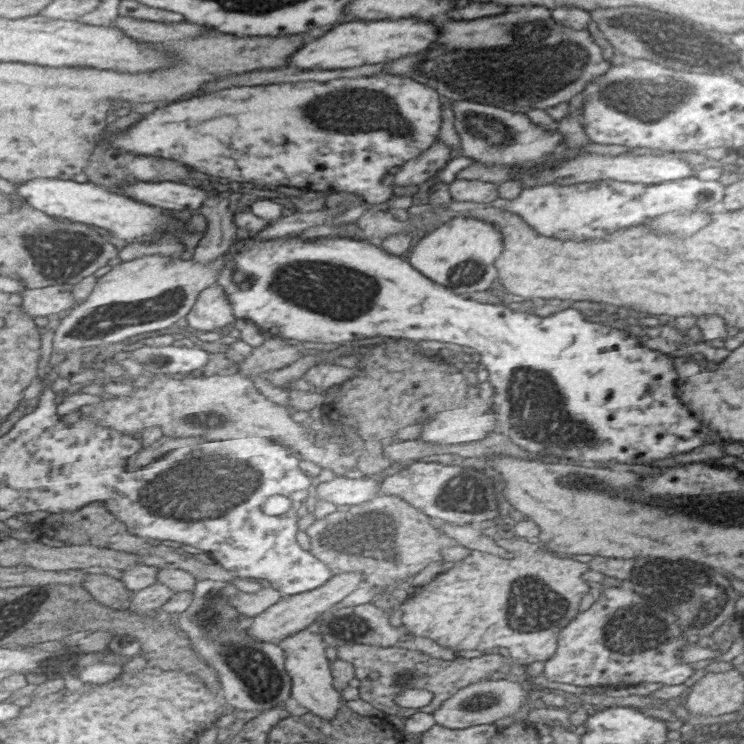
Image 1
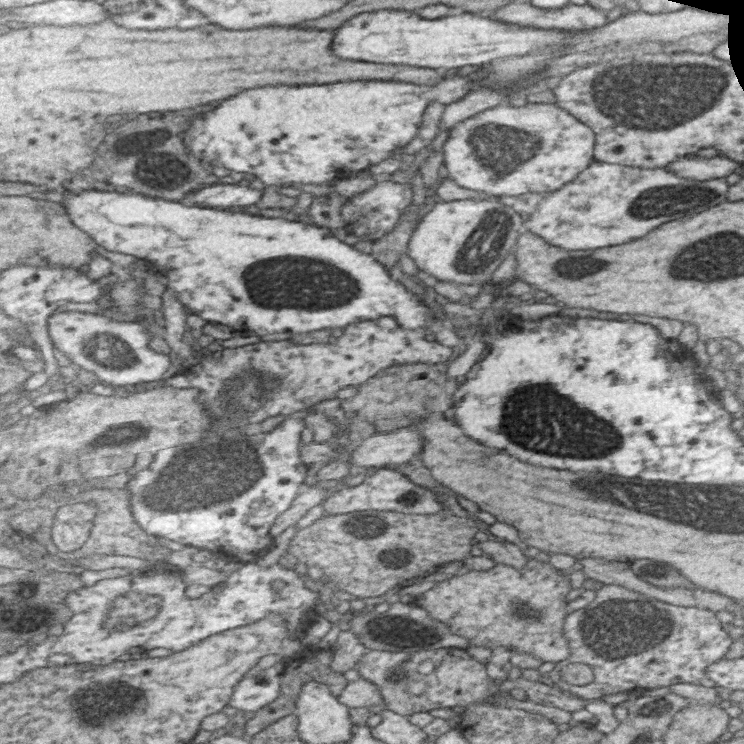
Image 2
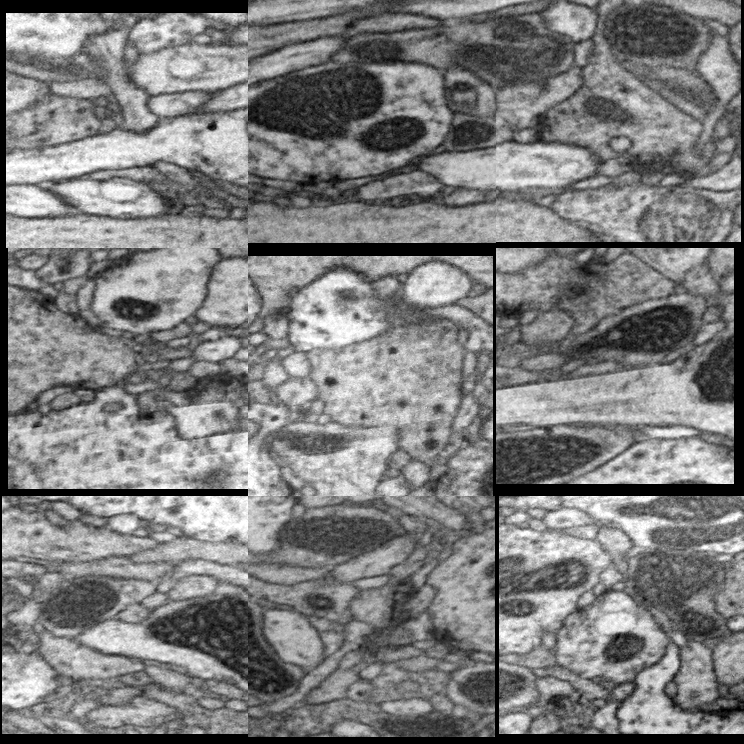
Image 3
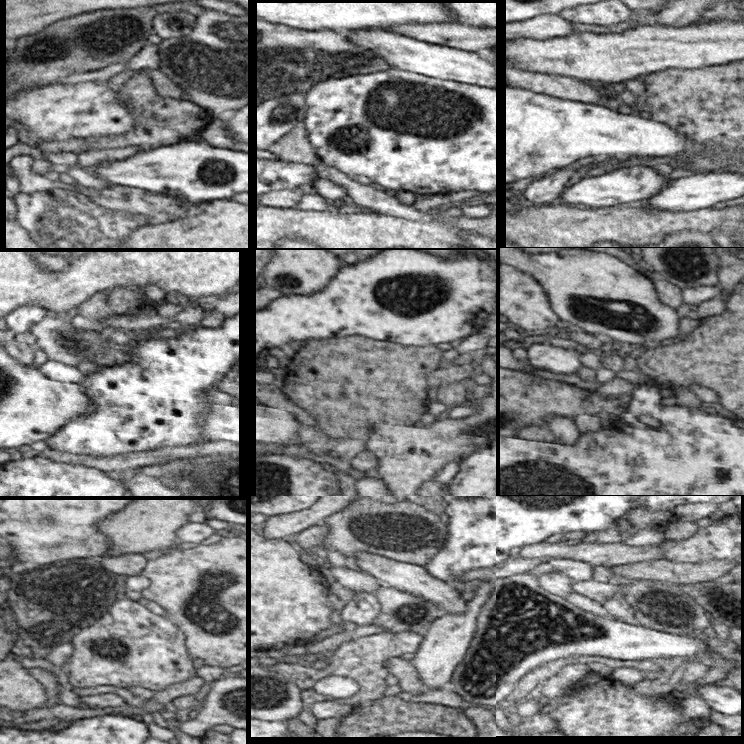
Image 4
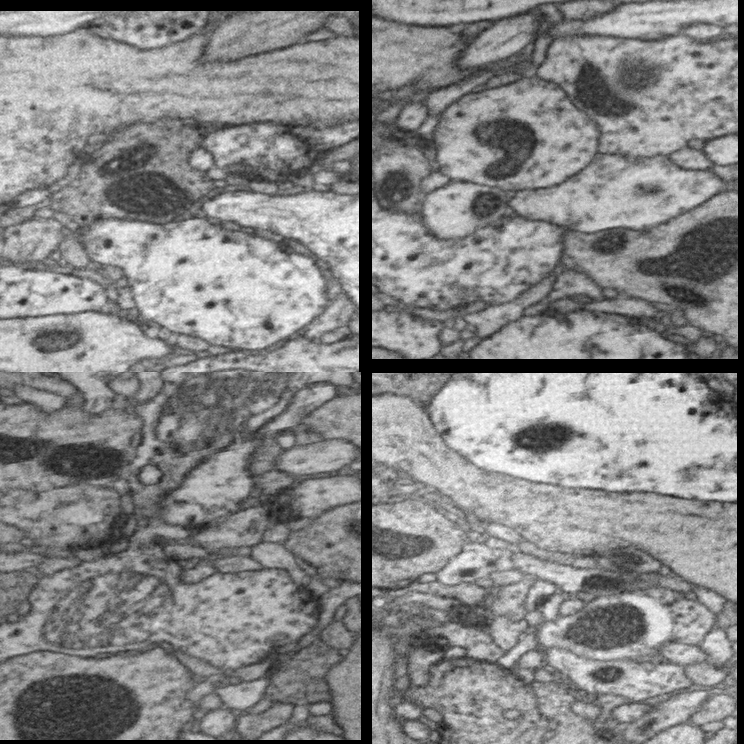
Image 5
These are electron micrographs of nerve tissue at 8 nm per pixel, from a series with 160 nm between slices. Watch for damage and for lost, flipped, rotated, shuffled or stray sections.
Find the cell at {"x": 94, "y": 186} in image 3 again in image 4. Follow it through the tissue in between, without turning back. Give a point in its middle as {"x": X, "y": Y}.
{"x": 630, "y": 183}

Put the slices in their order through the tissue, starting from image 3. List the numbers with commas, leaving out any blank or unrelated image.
3, 4, 1, 2, 5

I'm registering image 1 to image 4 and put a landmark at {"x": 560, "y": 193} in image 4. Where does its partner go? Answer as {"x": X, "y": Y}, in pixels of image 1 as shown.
{"x": 192, "y": 194}

